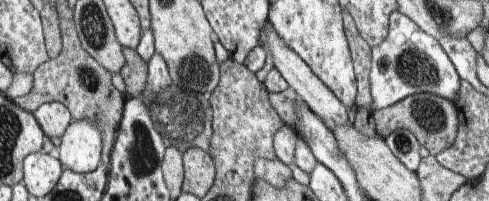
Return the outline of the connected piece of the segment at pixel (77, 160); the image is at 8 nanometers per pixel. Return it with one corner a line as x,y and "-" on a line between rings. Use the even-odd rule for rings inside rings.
73,121
60,141
58,157
68,169
85,174
101,167
104,137
93,121

